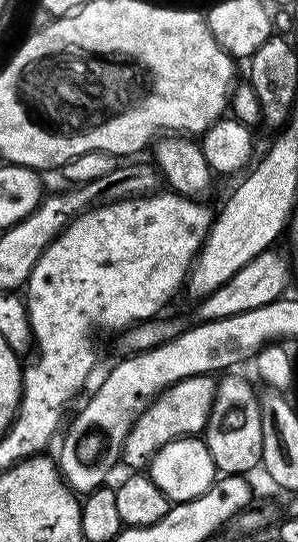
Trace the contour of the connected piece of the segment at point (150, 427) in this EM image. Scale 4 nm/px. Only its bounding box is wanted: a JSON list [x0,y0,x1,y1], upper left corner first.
[121,376,215,470]

